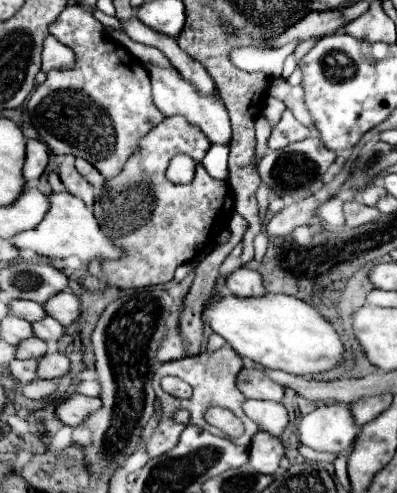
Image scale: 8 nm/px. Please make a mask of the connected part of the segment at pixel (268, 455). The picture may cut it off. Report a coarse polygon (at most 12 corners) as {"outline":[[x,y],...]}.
{"outline":[[258,432],[252,438],[254,472],[276,474],[284,446],[276,436]]}

